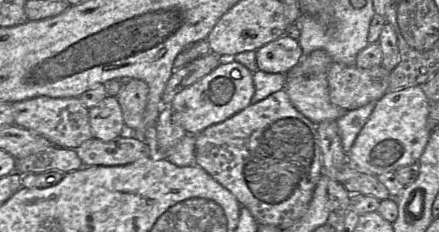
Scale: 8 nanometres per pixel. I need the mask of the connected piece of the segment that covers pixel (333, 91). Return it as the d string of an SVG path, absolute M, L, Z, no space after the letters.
M333 62L327 71L330 100L344 110L377 101L389 91L390 72L382 64L359 68Z

